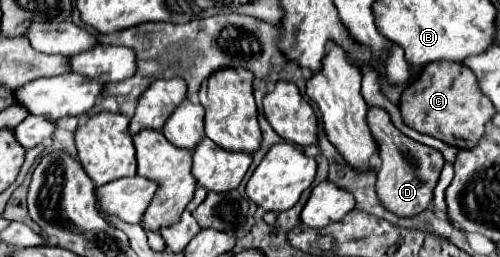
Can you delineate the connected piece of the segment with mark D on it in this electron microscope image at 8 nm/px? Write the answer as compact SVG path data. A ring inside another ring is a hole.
M369 107L367 125L369 125L371 133L375 135L379 157L381 157L381 167L377 169L377 195L381 199L381 203L389 211L403 215L403 217L411 217L411 215L425 211L429 201L433 199L433 189L437 185L441 167L445 163L441 151L427 147L423 143L417 143L411 137L403 135L391 123L389 113L383 107ZM403 153L407 153L407 157L415 157L415 165L417 165L415 169L411 169L411 165L407 165L407 157L403 157Z

